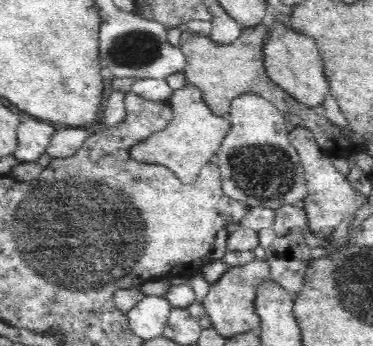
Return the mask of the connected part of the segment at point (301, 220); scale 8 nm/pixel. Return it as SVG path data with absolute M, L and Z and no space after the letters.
M286 204L276 209L274 211L276 213L275 222L272 227L278 237L285 236L290 228L299 227L303 231L307 244L311 248L319 246L319 237L311 232L307 212L304 208L295 208L293 204Z

